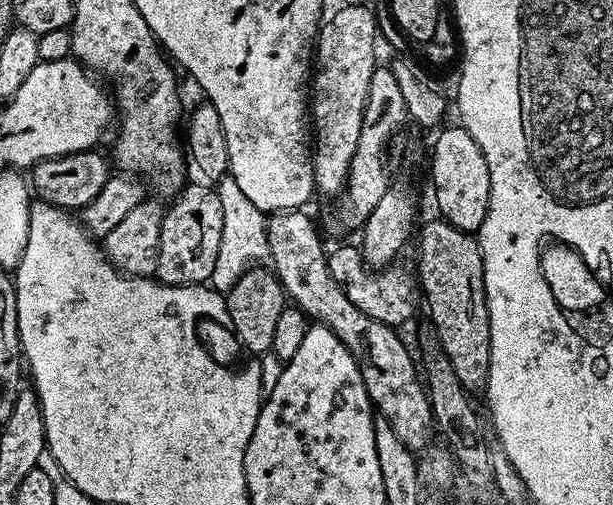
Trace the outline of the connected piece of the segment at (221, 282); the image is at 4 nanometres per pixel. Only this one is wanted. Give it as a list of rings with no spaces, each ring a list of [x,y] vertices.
[[[225,176],[217,182],[215,190],[222,202],[222,232],[210,286],[213,290],[227,292],[249,267],[261,261],[259,258],[268,258],[268,224],[265,211],[246,200],[242,188],[238,188],[231,176]]]

